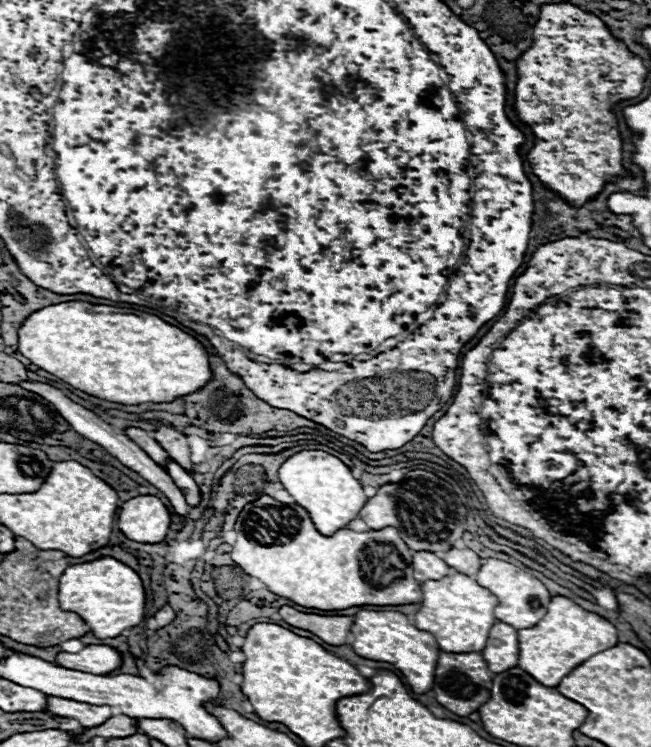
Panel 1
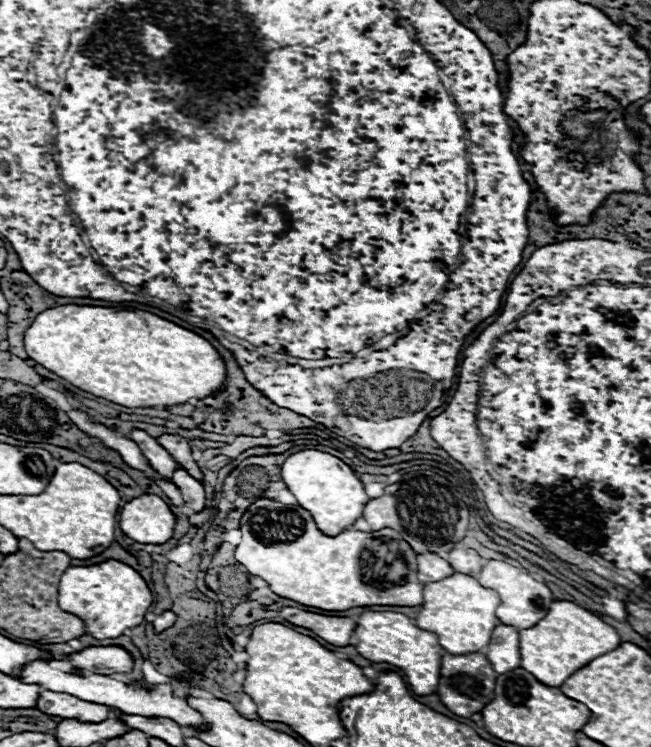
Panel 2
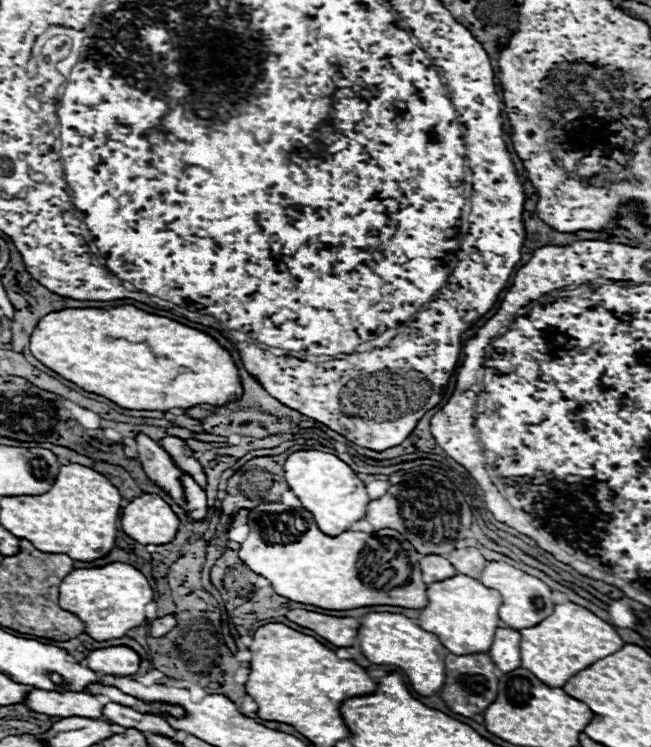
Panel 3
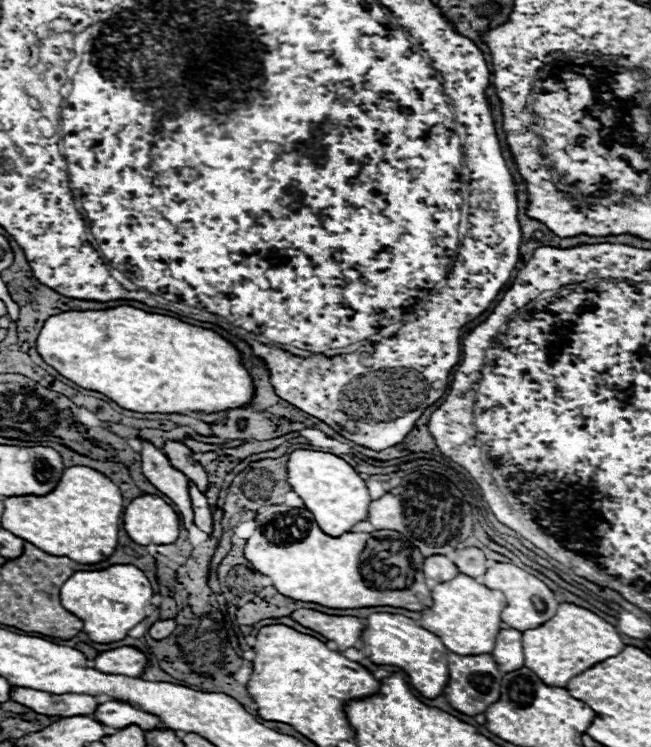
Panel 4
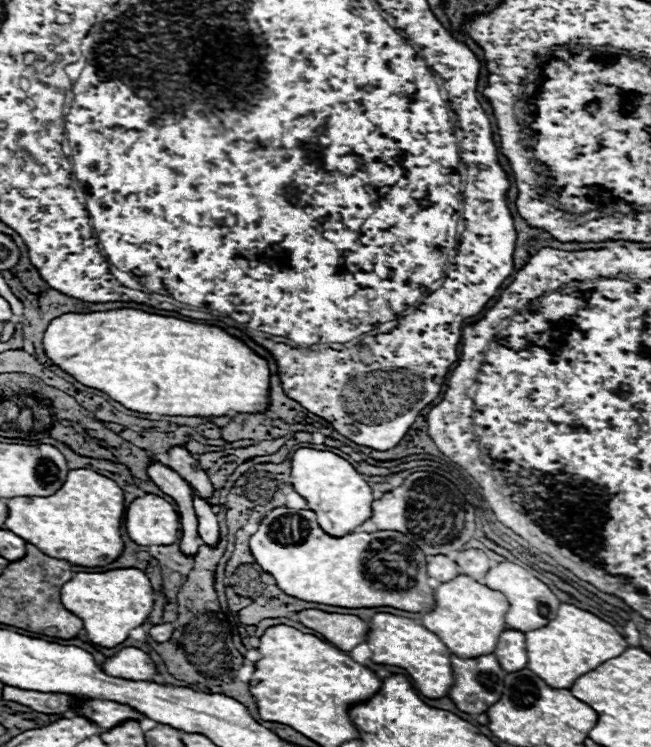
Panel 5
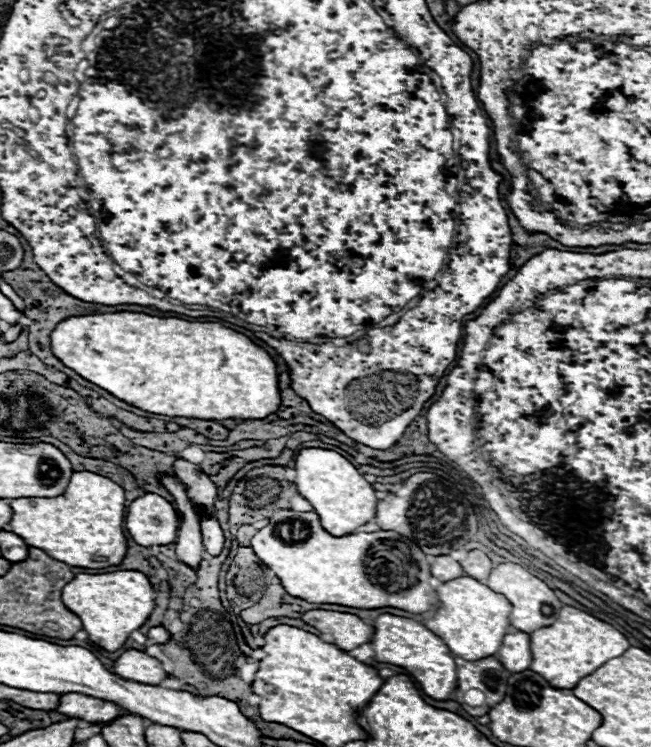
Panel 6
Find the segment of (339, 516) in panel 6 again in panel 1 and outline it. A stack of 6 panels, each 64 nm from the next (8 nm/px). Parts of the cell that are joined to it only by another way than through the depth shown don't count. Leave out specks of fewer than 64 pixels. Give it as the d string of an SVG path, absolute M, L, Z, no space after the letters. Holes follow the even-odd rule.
M302 450L290 456L278 470L278 480L284 490L300 504L312 518L316 530L324 536L344 528L348 522L358 518L358 512L366 504L362 484L352 476L350 468L336 456L322 450Z

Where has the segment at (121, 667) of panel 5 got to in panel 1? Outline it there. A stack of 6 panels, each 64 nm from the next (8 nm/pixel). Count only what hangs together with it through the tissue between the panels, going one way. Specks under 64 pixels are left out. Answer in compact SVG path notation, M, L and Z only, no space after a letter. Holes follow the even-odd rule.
M86 646L78 654L68 654L68 652L58 652L56 654L56 666L68 668L68 670L78 670L78 672L88 672L88 674L108 674L114 668L122 664L120 654L110 648L110 646Z

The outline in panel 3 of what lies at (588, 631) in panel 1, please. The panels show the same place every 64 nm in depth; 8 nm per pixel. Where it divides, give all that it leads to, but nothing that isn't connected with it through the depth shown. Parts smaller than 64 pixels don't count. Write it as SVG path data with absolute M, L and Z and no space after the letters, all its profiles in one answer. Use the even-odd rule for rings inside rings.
M574 602L556 604L554 612L546 620L534 628L520 630L522 668L528 668L536 678L540 678L540 682L558 688L562 688L576 672L604 656L610 656L612 652L618 652L622 646L624 642L614 626Z

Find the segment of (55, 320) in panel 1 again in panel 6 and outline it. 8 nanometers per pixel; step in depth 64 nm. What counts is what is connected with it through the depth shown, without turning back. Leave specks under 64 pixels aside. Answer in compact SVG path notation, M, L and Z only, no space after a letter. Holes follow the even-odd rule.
M110 312L110 314L88 314L88 316L70 316L68 320L62 320L56 324L56 328L50 334L50 348L52 354L68 368L72 368L76 374L80 374L84 380L100 386L102 390L110 392L118 400L136 406L140 410L152 412L152 414L164 414L164 416L184 416L184 418L200 418L200 420L226 420L226 418L248 418L248 416L268 416L268 412L274 412L280 406L278 396L278 374L276 364L268 356L266 350L258 348L250 338L246 338L240 332L234 332L218 322L188 322L180 318L158 318L148 316L144 312Z

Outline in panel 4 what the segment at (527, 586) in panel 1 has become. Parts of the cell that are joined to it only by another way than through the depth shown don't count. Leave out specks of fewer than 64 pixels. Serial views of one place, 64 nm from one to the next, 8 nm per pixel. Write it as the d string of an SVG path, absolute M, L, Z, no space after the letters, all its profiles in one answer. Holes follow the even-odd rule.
M494 562L486 570L486 574L480 578L480 582L492 590L500 590L506 596L506 608L502 610L502 620L510 628L520 628L520 632L524 632L528 628L536 628L536 626L544 624L546 620L550 620L556 614L558 602L554 598L554 592L544 582L540 582L536 576L524 572L522 568L518 568L514 564Z

